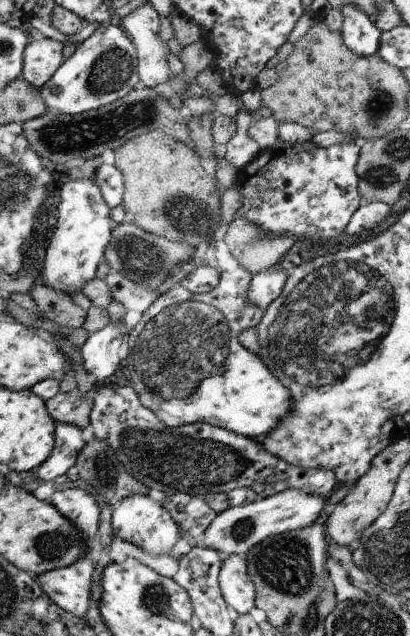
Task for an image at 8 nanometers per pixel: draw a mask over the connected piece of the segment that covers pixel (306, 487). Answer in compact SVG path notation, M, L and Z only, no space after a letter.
M101 382L96 384L91 393L90 425L93 426L95 437L105 440L127 472L137 478L144 486L147 486L153 494L167 496L187 492L193 497L204 498L210 493L228 494L231 490L246 487L253 490L260 499L282 493L286 489L296 489L311 495L327 497L338 487L337 476L333 471L303 469L291 465L284 459L275 457L265 450L260 439L246 438L222 427L201 422L169 427L153 411L143 406L131 384L120 386L117 383Z

